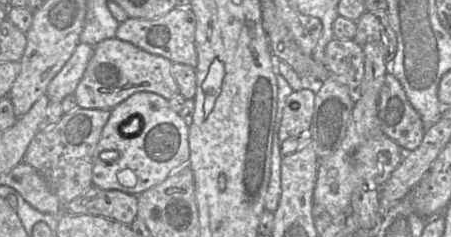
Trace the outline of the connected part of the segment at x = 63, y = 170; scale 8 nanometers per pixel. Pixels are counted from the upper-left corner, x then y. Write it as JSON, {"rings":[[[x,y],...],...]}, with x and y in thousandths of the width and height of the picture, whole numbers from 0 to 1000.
{"rings":[[[173,451],[140,481],[111,540],[86,549],[69,591],[51,684],[98,743],[135,865],[153,857],[206,781],[208,650],[244,485],[246,464]]]}

